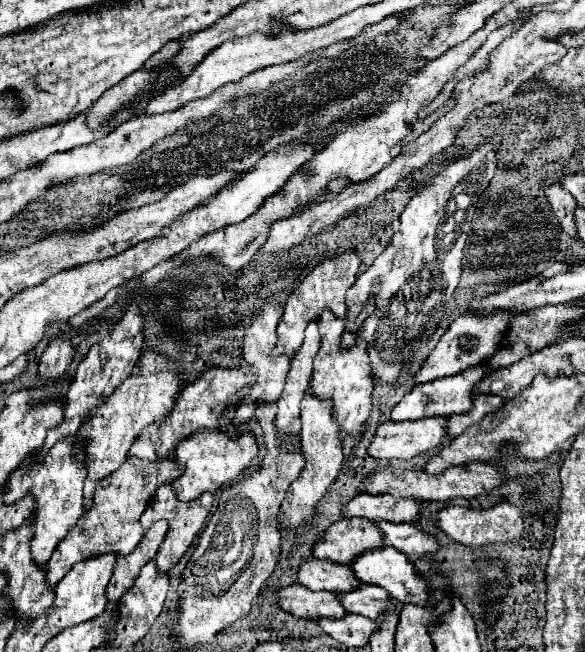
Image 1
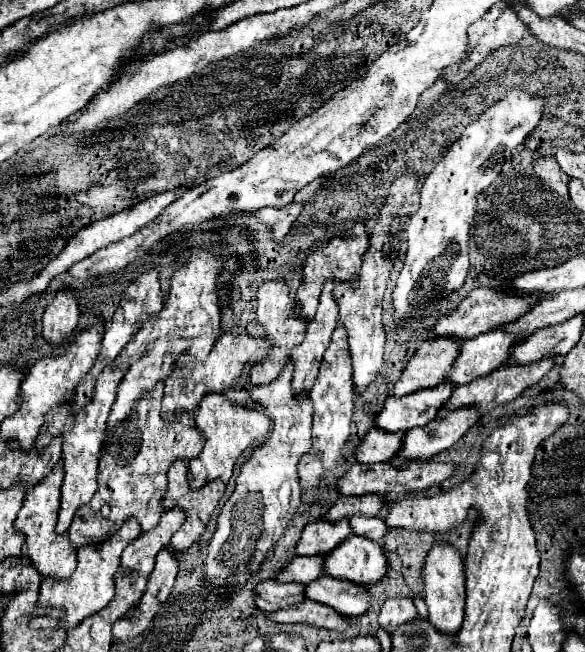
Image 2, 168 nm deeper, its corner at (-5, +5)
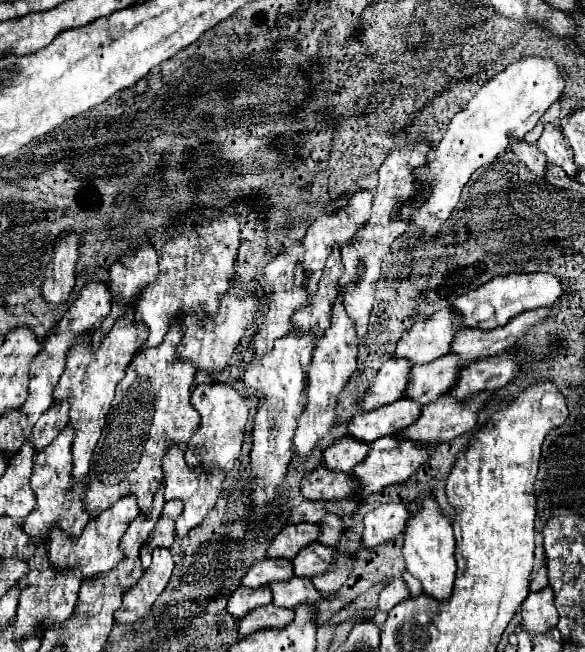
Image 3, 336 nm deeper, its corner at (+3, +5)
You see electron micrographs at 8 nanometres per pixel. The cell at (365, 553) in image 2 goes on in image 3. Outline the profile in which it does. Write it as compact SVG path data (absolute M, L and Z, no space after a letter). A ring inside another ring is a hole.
M318 542L304 546L292 560L294 574L308 576L308 578L312 574L320 574L320 570L324 570L324 566L328 566L328 562L332 562L332 554L334 554L334 548L320 546Z

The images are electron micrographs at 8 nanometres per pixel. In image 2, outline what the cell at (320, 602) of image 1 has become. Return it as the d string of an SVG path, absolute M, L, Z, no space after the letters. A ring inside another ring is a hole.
M264 580L256 588L258 608L266 612L276 612L282 608L296 606L306 600L302 584L284 584L278 580Z

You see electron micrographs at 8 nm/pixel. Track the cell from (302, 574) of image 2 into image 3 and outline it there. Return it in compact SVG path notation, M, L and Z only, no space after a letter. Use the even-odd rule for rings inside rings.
M264 558L246 572L246 576L242 578L242 586L260 588L260 586L266 586L268 582L284 580L284 578L292 578L292 576L294 574L292 574L292 562L290 560Z

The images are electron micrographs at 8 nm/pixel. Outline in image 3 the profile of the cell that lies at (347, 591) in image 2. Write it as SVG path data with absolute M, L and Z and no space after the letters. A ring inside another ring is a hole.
M290 578L290 580L282 580L282 582L270 582L268 584L270 592L272 592L272 604L280 606L280 608L294 608L296 604L302 602L318 602L322 596L320 592L312 586L310 578Z

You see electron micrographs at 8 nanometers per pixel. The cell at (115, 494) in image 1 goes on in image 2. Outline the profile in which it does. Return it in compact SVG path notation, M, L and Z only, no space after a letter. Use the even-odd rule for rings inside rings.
M162 388L152 390L152 398L144 398L136 408L136 414L112 434L112 442L102 448L100 454L100 470L98 470L98 490L94 498L82 506L70 528L70 542L80 548L86 544L96 544L114 534L128 518L138 520L142 532L150 532L160 520L164 508L160 506L160 498L166 492L166 472L172 462L182 460L190 462L200 454L200 446L204 438L196 434L196 426L192 426L192 416L184 416L180 422L160 422L160 400Z

